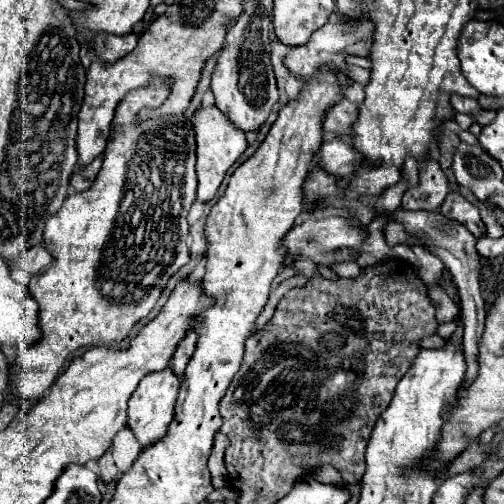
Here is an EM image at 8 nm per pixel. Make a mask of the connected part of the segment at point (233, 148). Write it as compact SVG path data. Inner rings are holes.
M214 106L208 108L200 108L194 114L194 130L196 130L196 174L198 174L198 192L196 192L196 200L200 202L208 202L216 196L224 174L228 172L228 168L244 154L246 150L246 136L242 130L238 130L234 124L228 124L226 116L222 116L222 112Z

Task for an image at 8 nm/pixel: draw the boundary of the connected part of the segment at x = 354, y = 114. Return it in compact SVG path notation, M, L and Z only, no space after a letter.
M344 98L340 104L332 106L326 112L324 130L334 132L336 136L342 136L342 138L350 138L354 134L352 126L354 126L356 118L358 118L358 104L352 104Z

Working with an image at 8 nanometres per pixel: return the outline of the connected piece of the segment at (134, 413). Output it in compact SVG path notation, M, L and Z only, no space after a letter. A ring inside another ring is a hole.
M166 368L162 372L148 374L140 382L136 392L130 396L130 400L128 400L128 428L134 432L134 436L142 448L148 448L150 444L154 444L156 440L166 436L168 424L172 422L172 416L174 416L178 388L180 388L178 378L174 376L172 368Z

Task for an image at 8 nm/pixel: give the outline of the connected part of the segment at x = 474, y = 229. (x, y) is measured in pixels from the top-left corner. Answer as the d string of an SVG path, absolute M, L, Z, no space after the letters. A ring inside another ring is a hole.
M448 192L446 200L440 206L440 212L446 218L464 224L476 238L486 234L486 226L484 226L482 218L480 218L478 206L472 204L468 198L464 198L460 192Z

